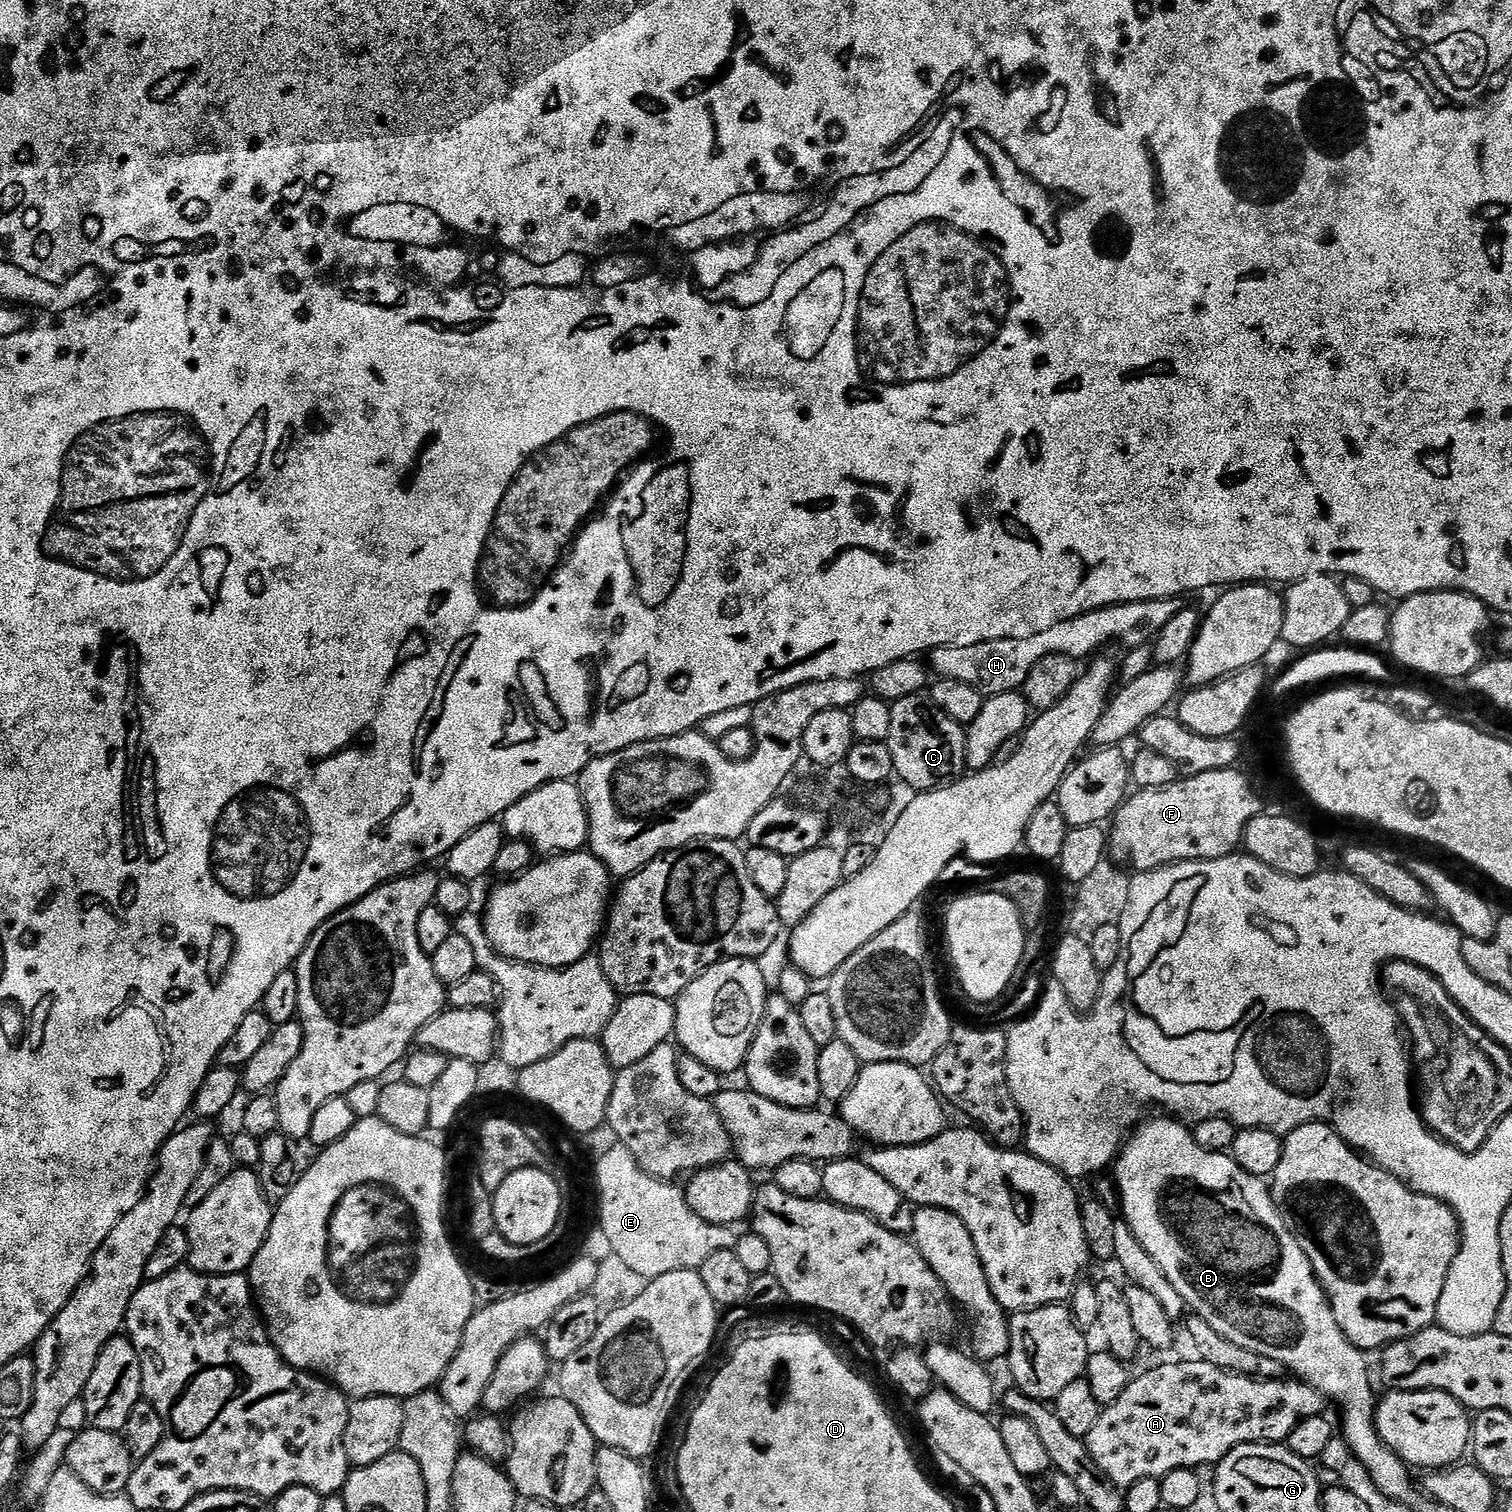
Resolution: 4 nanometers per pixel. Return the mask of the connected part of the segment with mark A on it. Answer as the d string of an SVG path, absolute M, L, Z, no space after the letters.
M1199 1358L1191 1359L1184 1360L1181 1364L1160 1364L1157 1368L1142 1373L1137 1380L1136 1377L1129 1379L1126 1390L1122 1390L1122 1398L1118 1398L1118 1402L1107 1405L1101 1411L1098 1423L1094 1425L1094 1430L1090 1430L1090 1434L1086 1438L1090 1454L1094 1458L1094 1462L1098 1462L1098 1466L1102 1466L1102 1470L1110 1477L1110 1482L1114 1482L1118 1487L1127 1490L1134 1482L1142 1482L1142 1478L1147 1476L1159 1478L1170 1474L1170 1470L1178 1470L1179 1468L1197 1469L1205 1466L1215 1466L1226 1458L1226 1454L1230 1454L1230 1450L1234 1450L1243 1444L1278 1444L1287 1441L1290 1430L1294 1430L1294 1426L1298 1426L1298 1422L1302 1422L1306 1418L1314 1418L1325 1411L1325 1397L1321 1396L1320 1391L1316 1388L1312 1388L1299 1378L1251 1380L1233 1372L1218 1370L1218 1366L1210 1366Z

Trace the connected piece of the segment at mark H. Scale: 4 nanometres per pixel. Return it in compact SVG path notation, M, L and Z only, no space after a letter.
M1176 598L1140 600L1136 604L1113 604L1111 608L1099 608L1078 618L1058 622L1058 626L1050 626L1050 630L1042 630L1042 634L1034 634L1030 638L1002 638L978 642L965 648L933 648L930 653L930 668L937 677L954 678L958 682L966 682L966 686L974 686L985 698L1019 692L1023 689L1026 678L1030 678L1030 670L1034 670L1034 666L1038 666L1042 658L1062 654L1084 662L1095 657L1107 644L1112 644L1115 640L1124 644L1125 649L1137 648L1155 641L1166 622L1170 622L1170 618L1174 618L1174 614L1178 614L1181 607L1181 601Z

